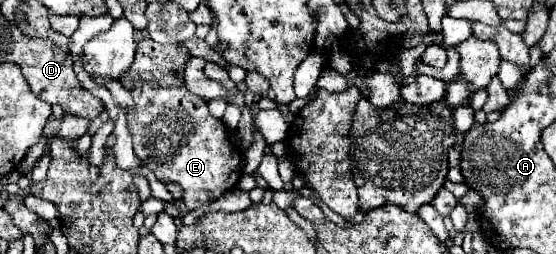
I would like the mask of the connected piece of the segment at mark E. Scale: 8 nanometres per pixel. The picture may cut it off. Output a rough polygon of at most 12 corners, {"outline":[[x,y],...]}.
{"outline":[[144,38],[118,80],[134,152],[188,210],[232,190],[242,150]]}

